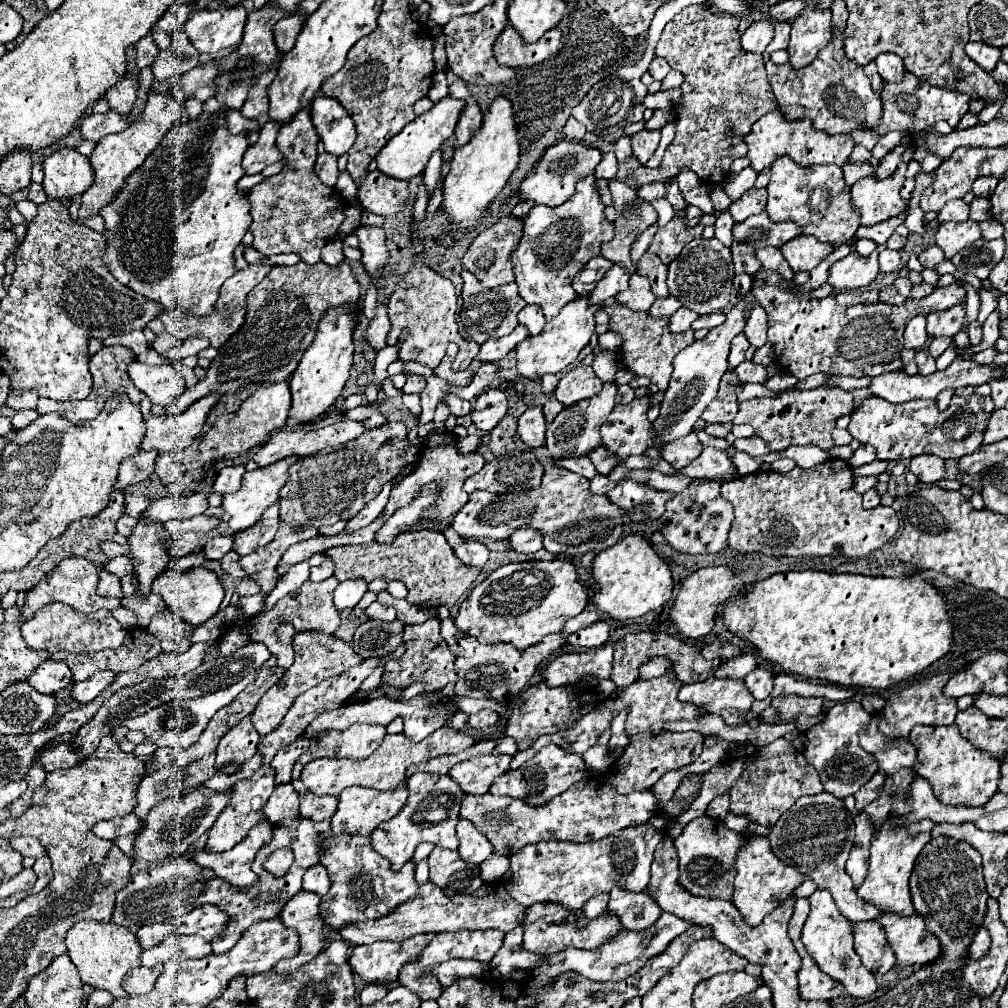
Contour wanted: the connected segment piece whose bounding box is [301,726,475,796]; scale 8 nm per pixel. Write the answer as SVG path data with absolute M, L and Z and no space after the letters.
M447 726L435 730L431 736L427 736L421 742L407 740L407 736L403 736L403 734L387 734L383 738L383 744L369 758L363 758L363 760L317 758L317 760L311 760L309 764L303 766L301 782L315 796L339 796L345 788L355 786L355 784L365 786L365 788L375 788L375 790L391 790L399 784L407 782L405 774L407 774L409 766L431 760L441 754L457 754L457 752L469 748L471 744L475 744L475 740L471 736L467 736L465 732L447 728Z

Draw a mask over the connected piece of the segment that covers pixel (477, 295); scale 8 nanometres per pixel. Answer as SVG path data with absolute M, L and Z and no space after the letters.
M467 270L461 272L461 278L463 278L463 310L459 318L467 334L471 336L471 340L475 340L477 344L483 344L489 338L501 338L501 336L511 334L513 328L517 326L519 310L525 308L525 300L519 296L517 284L511 282L497 288L483 288L479 280Z

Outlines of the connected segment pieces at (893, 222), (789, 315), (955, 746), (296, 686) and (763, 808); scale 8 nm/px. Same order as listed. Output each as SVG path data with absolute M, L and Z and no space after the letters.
M901 212L899 216L889 218L889 220L881 222L881 224L861 226L855 234L857 234L857 238L869 238L869 240L873 240L873 242L877 242L877 244L885 244L887 238L895 232L895 228L897 228L899 224L903 224L903 218L905 218L905 214Z
M757 272L755 284L753 284L753 294L757 302L765 308L769 316L769 342L773 344L773 352L777 356L779 366L793 374L797 380L803 380L815 372L831 372L831 374L841 374L841 376L881 376L885 372L893 372L901 368L901 350L903 350L903 330L907 322L917 316L917 314L931 314L937 310L947 310L959 302L965 300L967 292L961 280L953 282L951 286L945 288L935 288L929 296L921 300L907 300L901 306L891 306L883 302L875 304L855 304L855 306L837 306L833 296L827 298L799 298L789 294L785 280L775 274L775 272Z
M955 724L951 726L915 726L909 734L909 742L917 748L915 772L927 778L941 804L951 806L983 806L999 784L999 760L991 754L975 748L965 740Z
M297 632L293 638L293 650L295 650L295 662L293 666L289 666L283 674L283 678L277 682L277 686L269 688L263 698L259 700L255 712L251 714L251 724L255 726L255 730L263 736L267 732L273 732L279 722L283 720L283 716L287 714L287 710L291 708L291 704L295 702L295 698L299 694L303 694L305 690L313 688L315 684L323 682L325 678L333 676L333 674L341 674L343 670L359 664L363 658L357 656L353 652L353 648L335 638L335 636L323 636L323 632Z
M777 738L771 744L759 748L753 756L747 758L743 774L729 790L729 812L735 816L745 816L755 824L773 826L779 816L795 804L805 794L819 794L823 792L823 784L815 772L805 762L805 756L793 748L793 744L785 738Z

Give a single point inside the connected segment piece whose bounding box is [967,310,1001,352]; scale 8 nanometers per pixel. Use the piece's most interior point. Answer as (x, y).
(991, 327)

